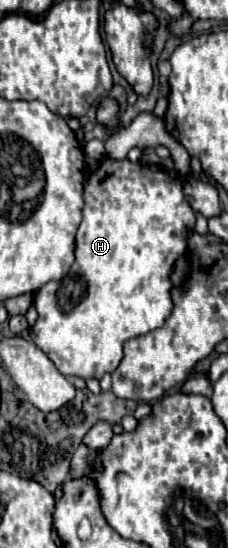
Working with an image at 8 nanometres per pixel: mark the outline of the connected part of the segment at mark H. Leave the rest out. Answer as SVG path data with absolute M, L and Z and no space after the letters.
M105 158L101 162L101 166L89 174L87 182L85 182L85 208L83 208L83 220L81 220L81 226L77 230L77 238L75 238L75 262L71 266L71 270L67 272L67 276L63 280L51 280L47 282L45 286L41 286L39 292L35 292L35 308L39 312L39 318L37 322L29 328L29 336L31 340L49 356L49 360L59 368L61 374L65 376L79 376L79 378L103 378L103 374L111 374L117 364L121 362L121 356L123 356L123 342L131 340L131 338L137 338L145 332L151 332L155 328L159 328L161 324L165 324L167 316L171 314L173 310L173 302L171 302L171 280L169 280L169 274L173 270L173 264L179 256L183 256L187 252L187 228L193 228L195 226L195 212L193 208L189 206L189 202L185 200L183 192L181 192L181 184L183 180L177 176L177 174L171 174L171 172L153 172L149 166L141 164L141 162L129 162L127 158L125 160L111 160L111 158Z

